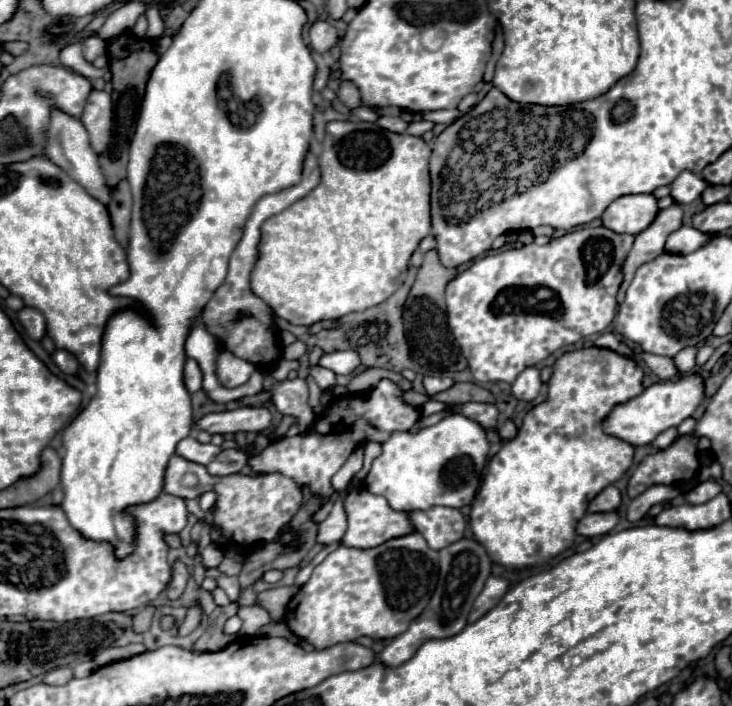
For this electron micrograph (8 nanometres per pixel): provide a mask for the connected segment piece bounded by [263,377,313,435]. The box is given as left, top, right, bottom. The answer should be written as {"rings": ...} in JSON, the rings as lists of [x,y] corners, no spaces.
{"rings":[[[267,377],[263,381],[263,391],[271,393],[271,399],[281,415],[293,415],[299,419],[301,435],[309,431],[313,423],[313,413],[311,413],[311,407],[307,405],[309,389],[305,379],[277,381],[273,377]]]}

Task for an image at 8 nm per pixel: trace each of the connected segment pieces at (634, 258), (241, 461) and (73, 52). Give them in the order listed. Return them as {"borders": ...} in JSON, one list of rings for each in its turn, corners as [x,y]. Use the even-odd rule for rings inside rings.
{"borders":[[[[673,203],[669,209],[661,209],[657,219],[635,237],[633,249],[629,251],[625,265],[623,265],[623,283],[617,293],[617,301],[621,303],[627,291],[627,285],[631,283],[631,277],[639,269],[639,265],[659,257],[659,253],[665,251],[665,241],[667,237],[681,227],[683,221],[683,211],[677,203]]],[[[225,449],[217,455],[217,459],[207,465],[207,471],[211,475],[231,475],[239,473],[247,465],[247,455],[243,449]]],[[[75,43],[75,45],[65,47],[65,49],[61,51],[61,55],[59,55],[59,61],[61,61],[63,67],[73,69],[75,73],[79,73],[79,75],[83,75],[83,77],[87,77],[87,79],[103,77],[103,75],[105,75],[103,69],[97,69],[97,67],[93,67],[91,63],[87,63],[87,61],[83,59],[83,55],[81,55],[81,43]]]]}

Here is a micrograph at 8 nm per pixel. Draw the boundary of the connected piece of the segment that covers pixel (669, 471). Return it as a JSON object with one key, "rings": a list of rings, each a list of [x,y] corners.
{"rings":[[[691,435],[679,437],[667,449],[661,449],[653,455],[647,455],[635,469],[627,493],[629,497],[637,497],[643,493],[649,483],[665,483],[679,485],[689,481],[699,469],[697,457],[697,439]]]}

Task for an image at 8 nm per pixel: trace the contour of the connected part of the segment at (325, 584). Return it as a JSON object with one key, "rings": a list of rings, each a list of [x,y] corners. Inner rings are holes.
{"rings":[[[419,531],[395,537],[373,549],[353,549],[339,545],[313,569],[311,579],[289,601],[285,621],[297,637],[309,641],[315,649],[355,641],[357,637],[363,635],[373,639],[391,639],[401,635],[409,627],[409,623],[427,607],[431,593],[435,591],[437,577],[439,577],[439,553],[427,545],[427,541]]]}

